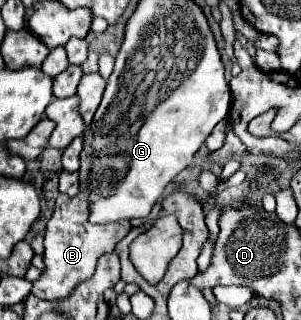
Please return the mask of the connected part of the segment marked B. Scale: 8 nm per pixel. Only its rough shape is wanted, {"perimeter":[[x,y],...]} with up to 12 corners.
{"perimeter":[[59,194],[31,292],[71,294],[131,230],[89,222],[89,200]]}

